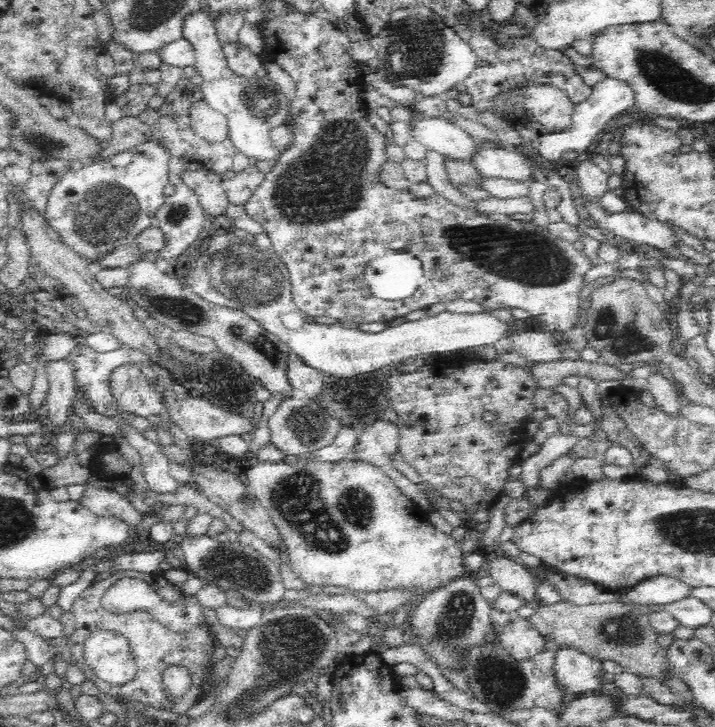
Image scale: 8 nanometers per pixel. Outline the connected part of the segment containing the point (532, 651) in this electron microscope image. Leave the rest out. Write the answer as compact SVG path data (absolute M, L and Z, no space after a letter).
M513 615L508 624L498 627L499 641L514 659L529 659L540 651L546 651L547 638L538 632L530 618L521 618Z

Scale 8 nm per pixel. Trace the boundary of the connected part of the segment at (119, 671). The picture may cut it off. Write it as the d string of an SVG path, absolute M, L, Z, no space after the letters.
M109 630L88 632L82 653L90 671L108 684L123 685L136 676L137 666L129 640L114 636Z

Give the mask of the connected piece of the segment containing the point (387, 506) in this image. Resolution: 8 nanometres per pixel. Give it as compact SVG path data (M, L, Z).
M285 459L259 461L246 469L242 477L247 489L256 496L276 525L285 556L290 559L289 568L312 589L335 586L359 594L399 589L420 598L452 580L474 575L464 568L460 544L430 523L429 511L404 495L384 467L353 459Z

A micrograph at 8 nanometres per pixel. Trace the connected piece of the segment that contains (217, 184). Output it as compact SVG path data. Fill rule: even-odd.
M196 168L194 170L186 170L182 174L182 179L184 179L186 186L190 187L198 195L200 206L209 218L218 218L218 216L226 213L226 208L230 206L230 201L228 200L226 189L223 187L224 179L222 179L222 176L219 176L218 173L212 172L211 170Z

